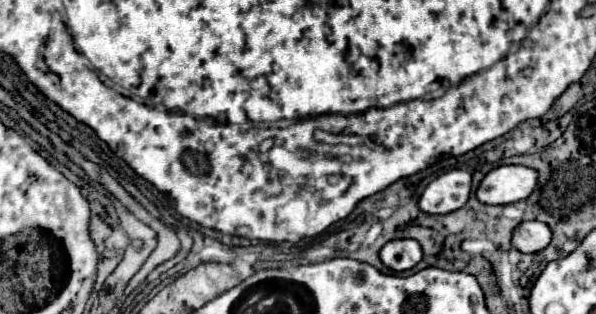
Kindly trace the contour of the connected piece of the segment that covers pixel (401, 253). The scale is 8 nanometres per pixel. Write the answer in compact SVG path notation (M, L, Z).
M394 240L382 246L380 260L394 272L410 270L422 260L422 248L414 240Z

